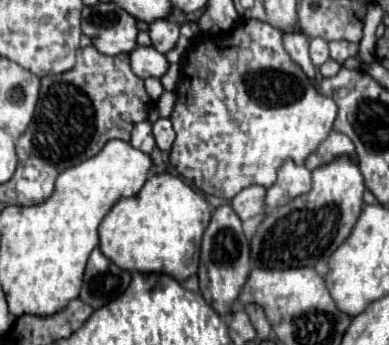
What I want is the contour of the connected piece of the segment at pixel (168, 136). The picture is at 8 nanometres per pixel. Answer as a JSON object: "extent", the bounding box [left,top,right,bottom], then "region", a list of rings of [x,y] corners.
{"extent":[153,117,175,151],"region":[[[159,117],[155,123],[153,123],[153,137],[155,137],[155,143],[161,151],[169,151],[173,141],[175,141],[175,131],[173,131],[173,125],[169,119],[163,119]]]}

